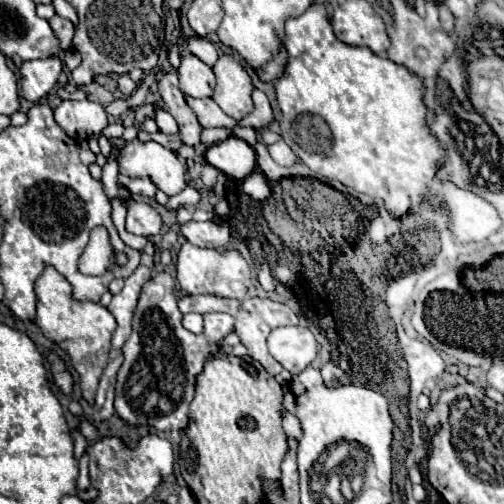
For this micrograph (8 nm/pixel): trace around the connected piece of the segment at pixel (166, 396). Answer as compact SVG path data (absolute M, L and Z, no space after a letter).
M167 272L155 274L141 290L133 316L133 334L123 346L125 360L117 372L115 412L127 426L141 426L155 432L185 430L193 388L209 356L221 350L221 338L233 332L233 316L209 314L201 334L183 328L183 314L177 308L173 278Z

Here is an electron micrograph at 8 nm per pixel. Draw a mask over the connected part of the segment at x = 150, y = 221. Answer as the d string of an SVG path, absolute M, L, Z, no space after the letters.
M129 200L127 202L127 232L135 236L153 238L159 234L163 220L159 212L145 200Z

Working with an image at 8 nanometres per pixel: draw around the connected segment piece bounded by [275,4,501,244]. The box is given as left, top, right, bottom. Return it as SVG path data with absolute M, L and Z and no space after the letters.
M313 4L299 18L287 20L285 48L289 52L289 62L281 80L275 82L277 102L283 112L279 124L283 140L303 164L329 180L339 180L359 194L381 198L393 218L403 218L405 214L419 210L423 202L431 202L437 212L449 216L447 228L461 244L481 242L501 228L501 216L493 204L471 190L437 178L437 172L447 160L447 150L427 124L427 108L423 104L425 84L421 76L373 54L369 48L349 46L337 40L323 4Z

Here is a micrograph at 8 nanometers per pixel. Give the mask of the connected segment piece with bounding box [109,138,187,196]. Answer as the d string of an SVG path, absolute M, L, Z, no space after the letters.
M109 138L111 146L119 152L119 158L117 158L117 164L119 164L119 174L123 176L131 176L131 178L151 178L151 182L161 190L165 192L167 196L175 196L179 194L187 182L185 182L185 172L187 172L187 166L177 158L177 154L153 140L149 142L141 142L141 140L131 140L131 142L125 142L123 138Z

